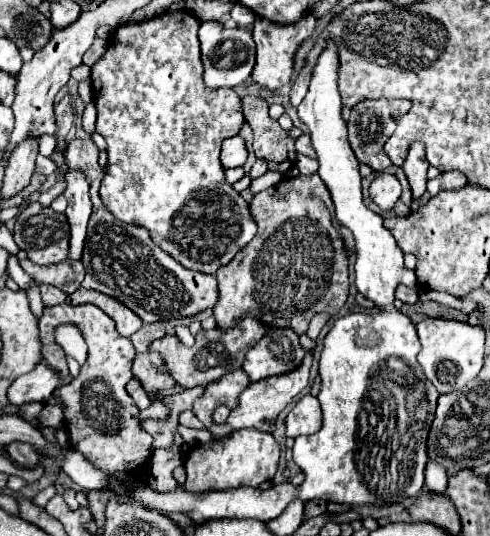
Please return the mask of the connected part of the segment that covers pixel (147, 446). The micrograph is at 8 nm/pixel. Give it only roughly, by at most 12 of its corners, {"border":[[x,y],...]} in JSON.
{"border":[[97,306],[39,320],[41,354],[70,376],[55,328],[89,354],[55,388],[71,446],[101,470],[153,454],[127,394],[135,346]]}

